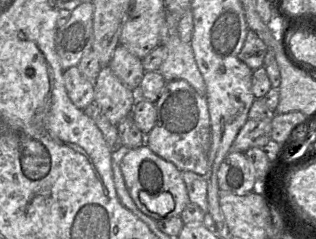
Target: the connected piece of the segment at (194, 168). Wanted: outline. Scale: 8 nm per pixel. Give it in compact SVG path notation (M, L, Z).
M187 81L166 83L156 103L157 119L154 128L145 137L145 144L159 157L173 163L181 172L191 171L206 176L211 149L211 124L206 97L200 95Z

